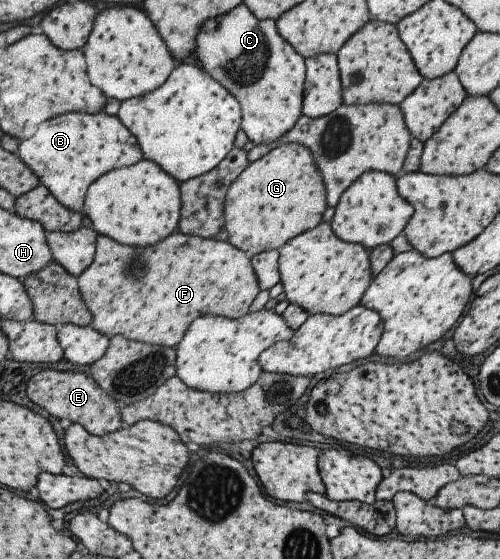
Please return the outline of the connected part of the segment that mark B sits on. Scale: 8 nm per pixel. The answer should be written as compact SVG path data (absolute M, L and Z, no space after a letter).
M104 111L93 115L71 112L58 115L55 119L48 119L37 127L33 137L23 140L18 149L21 161L33 170L40 179L41 185L49 188L60 205L77 212L82 212L88 187L96 179L115 168L132 166L143 159L137 138L129 131L129 128L125 127L118 116L109 115Z

